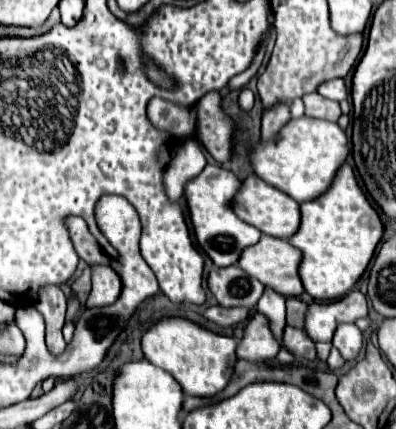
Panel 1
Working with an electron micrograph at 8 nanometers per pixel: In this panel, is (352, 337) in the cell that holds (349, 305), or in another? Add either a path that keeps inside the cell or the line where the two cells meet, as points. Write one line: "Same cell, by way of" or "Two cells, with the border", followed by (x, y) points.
Two cells, with the border (332, 343), (334, 334), (336, 333), (336, 330), (338, 329), (338, 326), (340, 326), (340, 324), (356, 323)

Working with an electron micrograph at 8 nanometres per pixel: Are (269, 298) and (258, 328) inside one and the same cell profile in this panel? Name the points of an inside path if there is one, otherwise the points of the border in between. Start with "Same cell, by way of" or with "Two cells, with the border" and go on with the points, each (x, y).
Two cells, with the border (256, 310), (264, 314), (265, 317), (268, 317), (272, 332), (274, 333), (274, 336), (276, 336), (276, 338), (280, 341)

